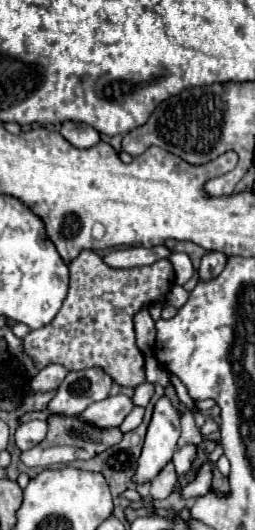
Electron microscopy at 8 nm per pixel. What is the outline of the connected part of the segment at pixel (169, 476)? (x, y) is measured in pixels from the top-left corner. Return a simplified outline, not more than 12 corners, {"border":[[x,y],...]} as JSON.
{"border":[[170,461],[154,479],[152,499],[166,499],[176,485]]}

